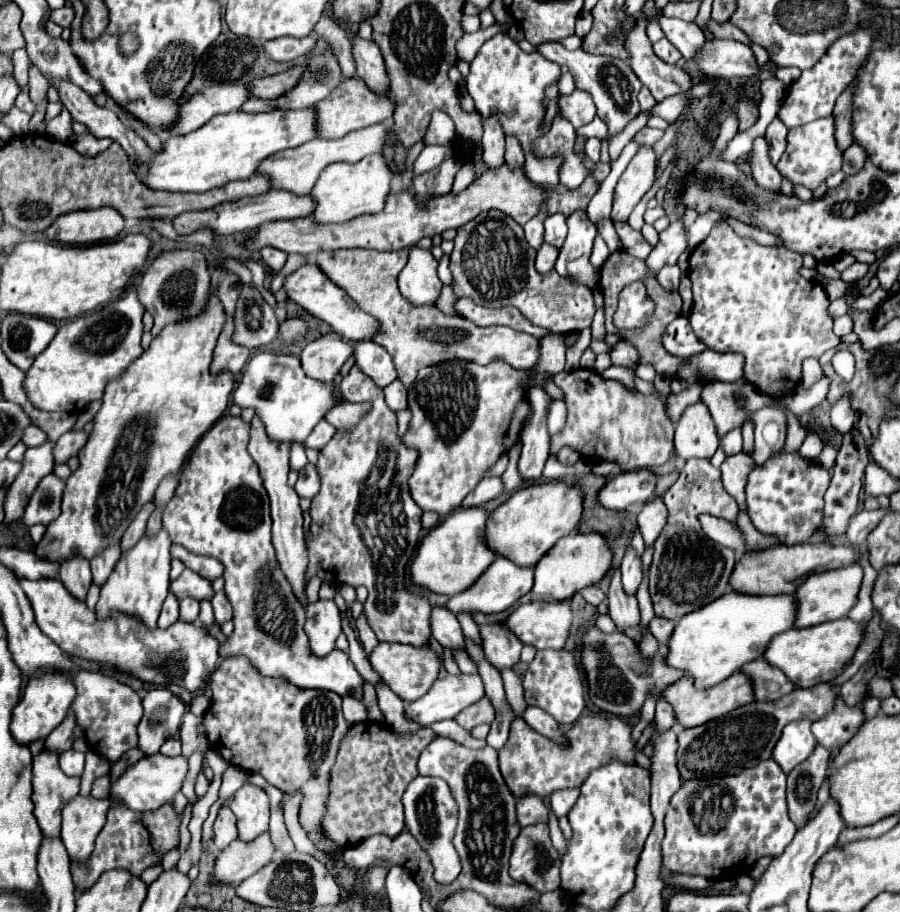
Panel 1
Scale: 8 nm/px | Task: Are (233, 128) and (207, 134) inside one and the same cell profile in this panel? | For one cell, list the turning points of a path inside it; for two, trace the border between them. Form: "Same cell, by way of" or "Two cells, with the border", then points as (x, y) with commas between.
Same cell, by way of (220, 135)

